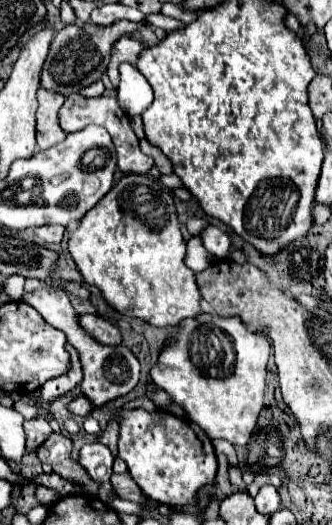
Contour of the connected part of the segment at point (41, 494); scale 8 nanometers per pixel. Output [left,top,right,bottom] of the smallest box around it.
[35,486,59,506]

